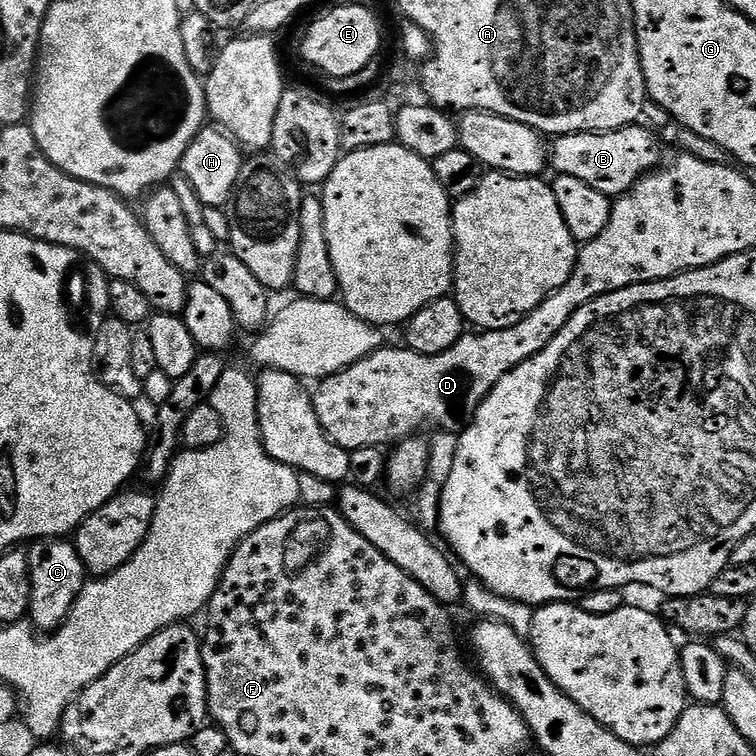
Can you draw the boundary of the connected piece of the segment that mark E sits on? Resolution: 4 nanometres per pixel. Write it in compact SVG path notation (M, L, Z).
M344 4L326 13L321 20L309 26L308 37L304 40L305 62L321 68L326 75L336 80L358 74L358 70L381 55L379 52L380 24L372 17L371 10L360 4Z

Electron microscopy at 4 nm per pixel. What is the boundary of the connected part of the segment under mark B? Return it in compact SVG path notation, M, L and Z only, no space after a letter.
M637 122L613 132L575 132L555 137L550 144L551 167L556 167L559 175L582 178L594 190L619 198L661 163L660 140L642 125Z

